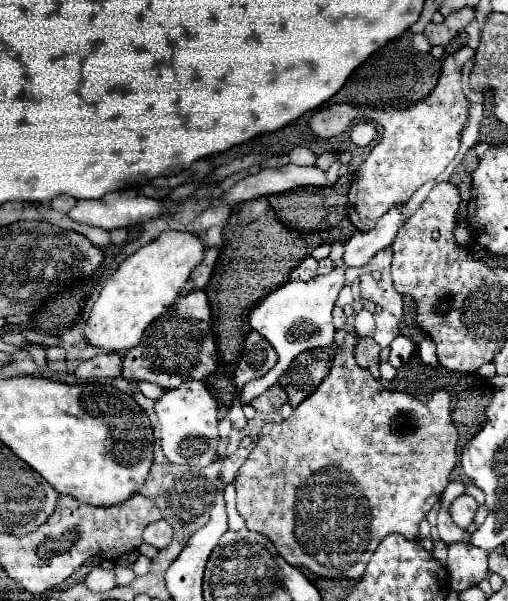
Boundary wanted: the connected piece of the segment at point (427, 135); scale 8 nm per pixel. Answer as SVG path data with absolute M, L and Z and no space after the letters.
M462 47L456 53L450 53L442 63L440 79L434 91L426 99L404 109L362 111L340 103L318 109L316 115L310 119L312 133L322 139L352 129L354 123L362 117L372 119L382 129L380 141L370 151L362 167L354 173L354 181L348 191L348 217L358 231L370 231L376 221L388 211L388 207L406 201L420 185L436 179L458 153L462 129L466 127L470 109L470 101L460 89L460 77L462 65L470 57L474 57L474 51L470 47Z

